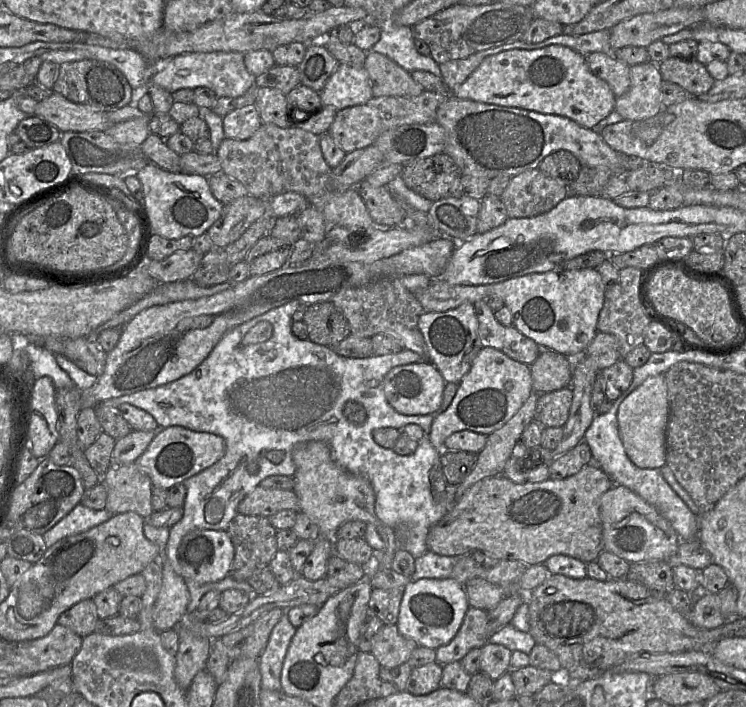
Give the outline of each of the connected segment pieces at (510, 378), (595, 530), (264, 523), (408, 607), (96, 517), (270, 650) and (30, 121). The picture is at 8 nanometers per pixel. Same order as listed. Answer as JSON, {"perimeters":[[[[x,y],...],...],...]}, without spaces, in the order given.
{"perimeters":[[[[482,347],[470,370],[459,382],[449,407],[439,414],[433,414],[434,420],[429,433],[431,444],[443,454],[449,451],[444,445],[446,438],[455,432],[491,434],[515,415],[532,392],[534,391],[530,365],[516,361],[496,348]]],[[[596,464],[584,466],[577,474],[566,479],[547,479],[540,483],[516,484],[504,475],[488,477],[475,483],[450,509],[427,535],[427,548],[438,555],[446,557],[461,557],[474,551],[482,551],[492,558],[501,560],[518,561],[527,566],[543,565],[553,555],[566,555],[584,563],[596,562],[603,549],[603,529],[600,518],[600,500],[602,496],[614,485],[610,477]]],[[[238,513],[227,529],[235,552],[230,576],[237,581],[247,581],[255,571],[269,566],[279,550],[277,531],[269,517]]],[[[451,578],[411,581],[404,588],[396,626],[418,646],[437,649],[454,638],[469,607],[464,586]]],[[[79,503],[42,536],[46,546],[50,547],[67,536],[85,532],[108,521],[113,515],[107,509],[93,510]]],[[[284,613],[272,629],[267,646],[258,659],[262,680],[265,679],[265,684],[274,691],[282,690],[280,678],[283,662],[296,630]]],[[[28,116],[20,121],[15,132],[22,142],[33,149],[58,142],[62,135],[55,125],[37,116]]]]}

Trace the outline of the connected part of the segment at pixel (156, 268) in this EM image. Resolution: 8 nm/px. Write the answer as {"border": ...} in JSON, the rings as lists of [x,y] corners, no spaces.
{"border":[[[193,249],[177,251],[161,261],[148,261],[147,271],[160,283],[171,283],[190,279],[205,254]]]}

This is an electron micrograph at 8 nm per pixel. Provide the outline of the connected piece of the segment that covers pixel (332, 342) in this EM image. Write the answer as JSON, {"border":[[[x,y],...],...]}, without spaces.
{"border":[[[331,301],[307,305],[302,321],[308,329],[308,340],[323,346],[333,347],[351,334],[347,319]]]}

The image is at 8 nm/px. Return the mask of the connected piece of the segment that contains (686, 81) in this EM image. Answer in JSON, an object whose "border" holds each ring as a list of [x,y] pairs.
{"border":[[[670,56],[658,64],[663,81],[678,84],[686,90],[688,96],[700,96],[714,84],[715,79],[709,74],[706,65],[695,58]]]}

